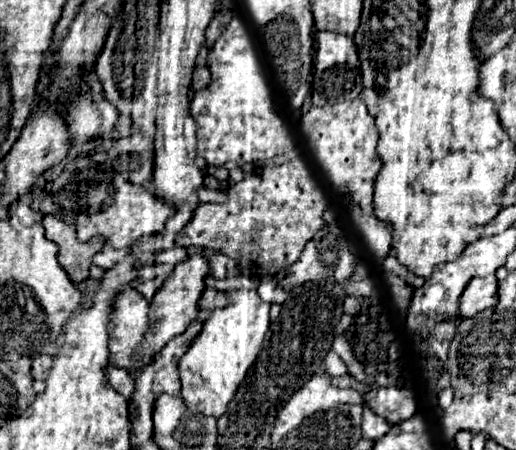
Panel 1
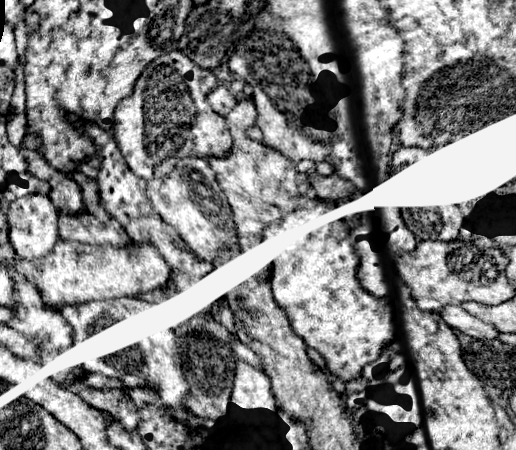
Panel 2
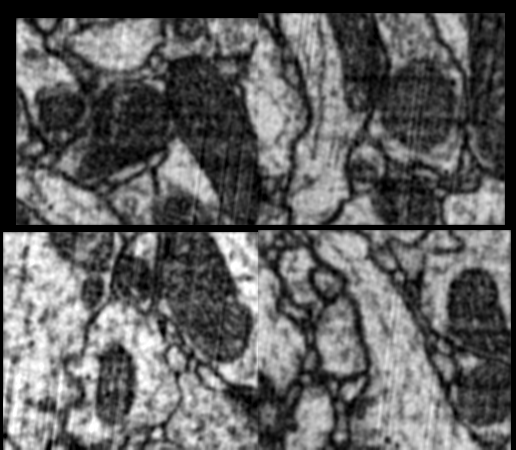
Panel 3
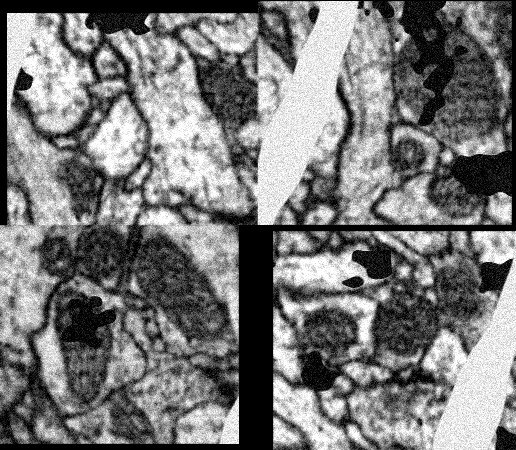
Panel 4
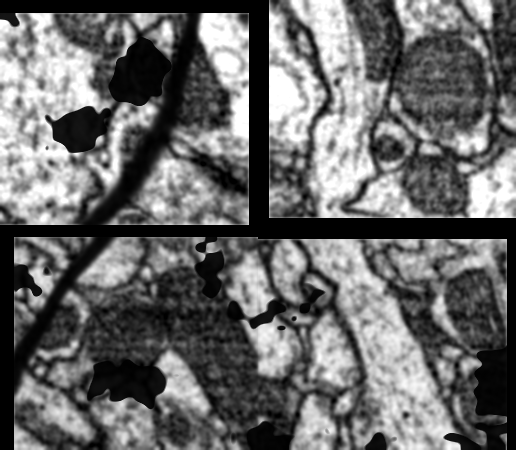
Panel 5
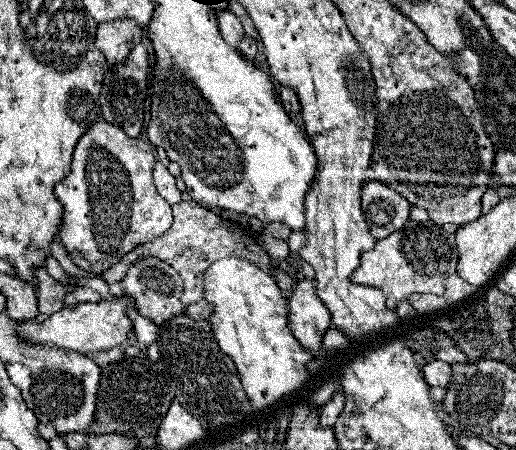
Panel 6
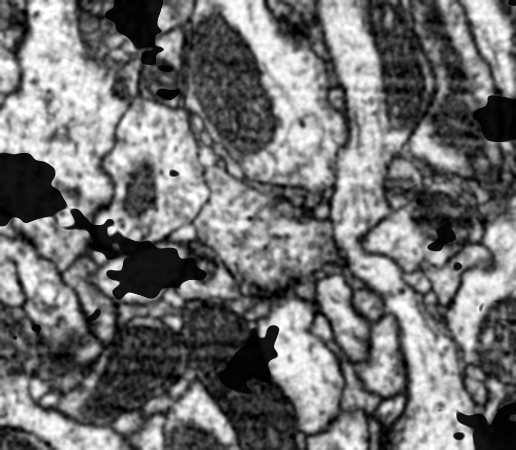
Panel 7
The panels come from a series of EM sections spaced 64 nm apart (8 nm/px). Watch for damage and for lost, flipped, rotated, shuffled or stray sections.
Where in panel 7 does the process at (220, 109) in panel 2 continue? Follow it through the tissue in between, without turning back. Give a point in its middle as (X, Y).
(207, 156)

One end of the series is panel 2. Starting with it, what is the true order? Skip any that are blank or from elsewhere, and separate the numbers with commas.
2, 4, 6, 5, 3, 7, 1

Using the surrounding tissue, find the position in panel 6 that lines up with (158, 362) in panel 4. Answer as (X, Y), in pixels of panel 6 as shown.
(182, 212)

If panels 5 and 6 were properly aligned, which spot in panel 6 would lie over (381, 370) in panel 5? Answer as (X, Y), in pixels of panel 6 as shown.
(368, 372)

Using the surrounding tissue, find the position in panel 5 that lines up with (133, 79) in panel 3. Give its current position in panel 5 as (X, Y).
(125, 294)

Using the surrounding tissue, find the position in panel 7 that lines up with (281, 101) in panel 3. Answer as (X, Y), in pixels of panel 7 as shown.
(322, 117)

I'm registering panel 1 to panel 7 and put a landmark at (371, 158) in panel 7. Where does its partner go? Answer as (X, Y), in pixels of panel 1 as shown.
(162, 133)

